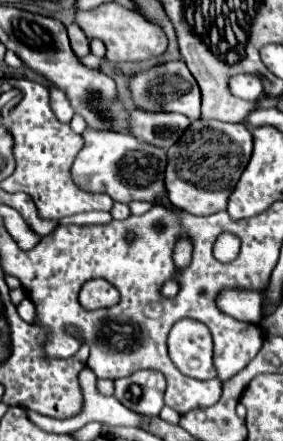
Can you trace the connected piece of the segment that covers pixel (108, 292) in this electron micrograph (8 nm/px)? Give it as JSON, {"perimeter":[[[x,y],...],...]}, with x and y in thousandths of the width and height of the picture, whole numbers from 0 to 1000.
{"perimeter":[[[322,633],[286,651],[279,687],[300,701],[371,701],[420,687],[420,660],[371,633]]]}

